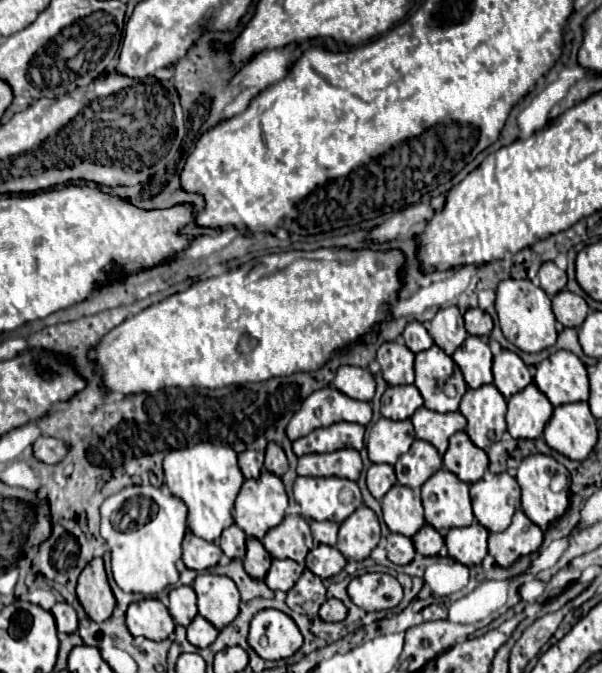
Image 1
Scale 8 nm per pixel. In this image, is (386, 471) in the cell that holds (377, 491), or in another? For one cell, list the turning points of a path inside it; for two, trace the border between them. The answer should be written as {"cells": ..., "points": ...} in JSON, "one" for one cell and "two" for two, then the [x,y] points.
{"cells":"one","points":[[372,485]]}

